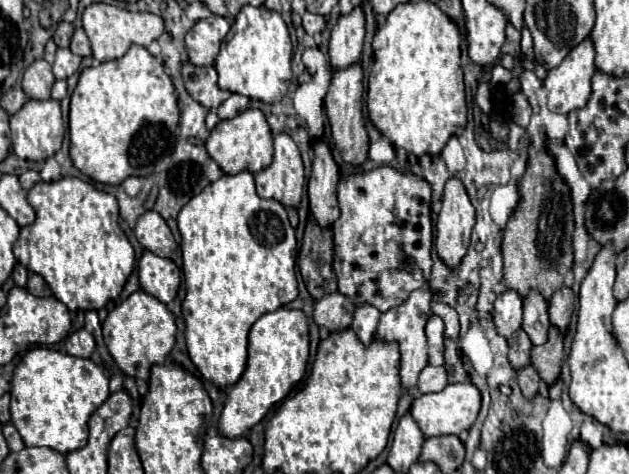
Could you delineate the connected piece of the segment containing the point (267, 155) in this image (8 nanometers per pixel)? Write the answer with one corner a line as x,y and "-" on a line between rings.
247,109
229,121
221,121
211,131
205,147
209,157
221,167
223,173
229,173
229,175
241,173
241,171
259,173
261,169
267,169
273,159
273,135
259,109

